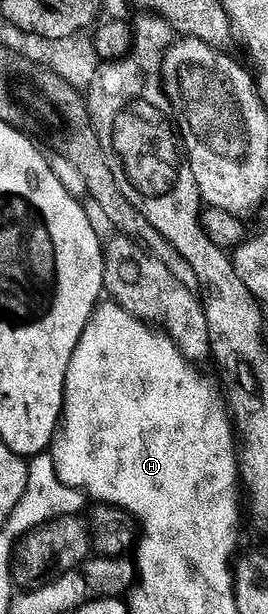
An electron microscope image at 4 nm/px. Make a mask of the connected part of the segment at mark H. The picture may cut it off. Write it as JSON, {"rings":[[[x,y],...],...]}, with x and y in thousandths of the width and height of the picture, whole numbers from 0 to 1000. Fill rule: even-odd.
{"rings":[[[388,489],[388,490],[377,490],[377,492],[373,492],[373,493],[369,493],[369,497],[366,497],[366,500],[362,500],[362,502],[354,502],[354,503],[351,503],[351,510],[347,510],[347,513],[340,513],[340,515],[336,515],[336,521],[332,521],[332,528],[328,528],[328,531],[321,531],[321,533],[317,533],[317,537],[313,537],[313,544],[306,544],[306,546],[302,546],[302,554],[299,554],[299,557],[295,557],[295,559],[291,559],[291,560],[287,560],[287,570],[280,570],[280,572],[276,572],[276,573],[272,573],[272,580],[269,580],[269,590],[265,590],[265,591],[261,591],[261,601],[257,601],[257,603],[254,603],[254,616],[250,616],[250,617],[246,617],[246,661],[243,661],[243,666],[239,666],[239,689],[235,689],[235,691],[231,691],[231,692],[228,692],[228,697],[224,697],[224,723],[228,723],[228,717],[231,717],[231,749],[228,749],[228,743],[224,743],[224,780],[228,780],[228,783],[231,783],[231,787],[235,787],[235,788],[243,788],[243,790],[250,790],[250,792],[257,792],[257,793],[265,793],[265,795],[272,795],[272,796],[280,796],[280,798],[287,798],[287,800],[291,800],[291,801],[295,801],[295,803],[306,803],[306,805],[317,805],[317,801],[325,801],[325,805],[328,805],[328,806],[336,806],[336,808],[354,808],[354,811],[358,811],[358,813],[366,813],[366,814],[373,814],[373,818],[377,818],[377,819],[381,819],[381,821],[384,821],[384,822],[396,822],[396,824],[422,824],[422,826],[425,826],[425,827],[429,827],[429,829],[440,829],[440,831],[448,831],[448,827],[451,827],[451,826],[455,826],[455,824],[459,824],[459,821],[470,821],[470,808],[410,808],[410,775],[425,775],[425,795],[455,795],[455,801],[470,801],[470,795],[500,795],[500,801],[485,801],[485,814],[515,814],[515,821],[545,821],[545,827],[560,827],[560,834],[545,834],[545,837],[541,837],[541,839],[537,839],[537,840],[534,840],[534,844],[526,844],[526,845],[522,845],[522,860],[526,860],[526,865],[530,865],[530,860],[534,860],[534,863],[537,863],[537,865],[545,865],[545,881],[537,881],[537,883],[534,883],[534,886],[530,886],[530,881],[526,881],[526,884],[519,884],[519,886],[515,886],[515,888],[511,888],[511,893],[507,893],[507,906],[511,906],[511,910],[515,910],[515,912],[522,912],[522,910],[526,910],[526,909],[534,909],[534,907],[537,907],[537,906],[724,906],[724,912],[739,912],[739,919],[828,919],[828,912],[843,912],[843,906],[854,906],[854,907],[858,907],[858,909],[862,909],[862,910],[869,910],[869,912],[873,912],[873,910],[877,910],[877,906],[881,906],[881,893],[877,893],[877,891],[881,891],[881,889],[884,889],[884,886],[888,886],[888,805],[892,805],[892,806],[896,806],[896,780],[892,780],[892,754],[896,754],[896,749],[892,749],[892,744],[888,744],[888,743],[884,743],[884,741],[881,741],[881,704],[877,704],[877,699],[873,699],[873,697],[869,697],[869,695],[866,695],[866,684],[862,684],[862,679],[858,679],[858,678],[854,678],[854,676],[847,676],[847,673],[843,673],[843,671],[840,671],[840,669],[836,669],[836,664],[832,664],[832,660],[828,660],[828,658],[825,658],[825,656],[821,656],[821,651],[817,651],[817,658],[821,658],[821,660],[813,660],[813,651],[810,651],[810,648],[806,648],[806,647],[799,647],[799,638],[795,638],[795,635],[791,635],[791,634],[784,634],[784,632],[780,632],[780,629],[776,629],[776,627],[769,627],[769,625],[765,625],[765,622],[761,622],[761,621],[754,621],[754,619],[750,619],[750,616],[746,616],[746,614],[739,614],[739,606],[735,606],[735,603],[743,603],[743,601],[739,601],[739,599],[735,599],[735,598],[728,598],[728,594],[724,594],[724,593],[720,593],[720,591],[713,591],[713,590],[705,590],[705,586],[698,586],[698,585],[694,585],[694,583],[690,583],[690,581],[687,581],[687,578],[683,578],[683,575],[679,575],[679,573],[675,573],[675,572],[672,572],[672,568],[668,568],[668,565],[664,565],[664,564],[660,564],[660,560],[653,560],[653,557],[646,557],[646,554],[642,554],[642,552],[638,552],[638,550],[634,550],[634,549],[627,549],[627,546],[619,546],[619,544],[616,544],[616,542],[604,542],[604,541],[593,541],[593,539],[582,539],[582,537],[578,537],[578,536],[575,536],[575,534],[571,534],[571,533],[560,533],[560,531],[556,531],[556,529],[552,529],[552,528],[549,528],[549,526],[541,526],[541,524],[534,524],[534,523],[526,523],[526,521],[519,521],[519,518],[511,518],[511,516],[504,516],[504,515],[500,515],[500,513],[493,513],[493,511],[485,511],[485,510],[481,510],[481,508],[478,508],[478,507],[466,507],[466,505],[459,505],[459,503],[455,503],[455,500],[451,500],[451,498],[448,498],[448,497],[444,497],[444,495],[440,495],[440,493],[437,493],[437,492],[429,492],[429,490],[422,490],[422,489]]]}

